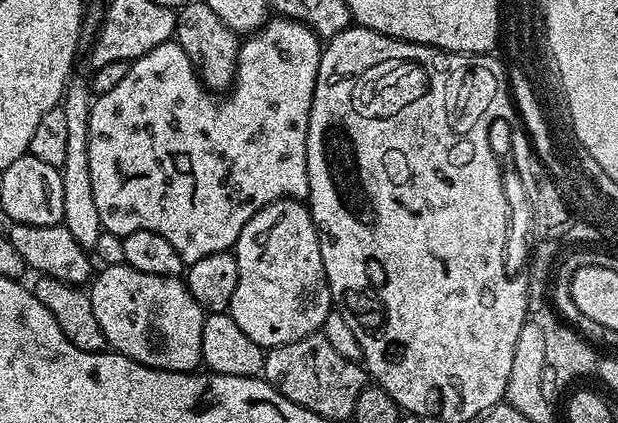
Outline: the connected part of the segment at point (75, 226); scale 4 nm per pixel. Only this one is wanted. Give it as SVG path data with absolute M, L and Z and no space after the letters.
M74 85L66 90L61 102L65 111L65 124L69 131L65 146L65 163L61 166L61 191L65 195L62 224L67 226L69 235L86 251L91 251L99 244L103 232L101 215L93 199L93 181L89 175L89 115L91 114L92 94L85 88Z

